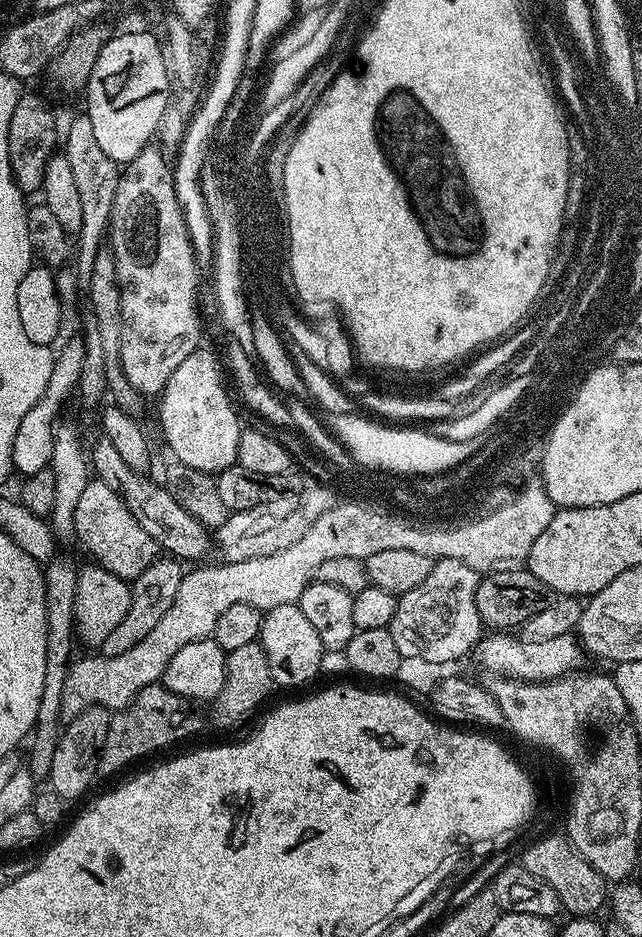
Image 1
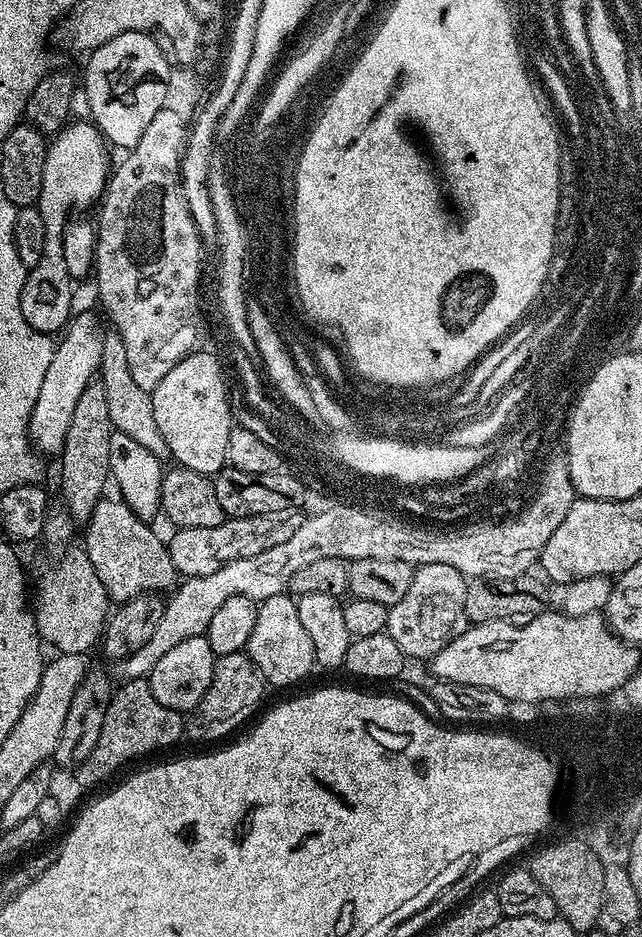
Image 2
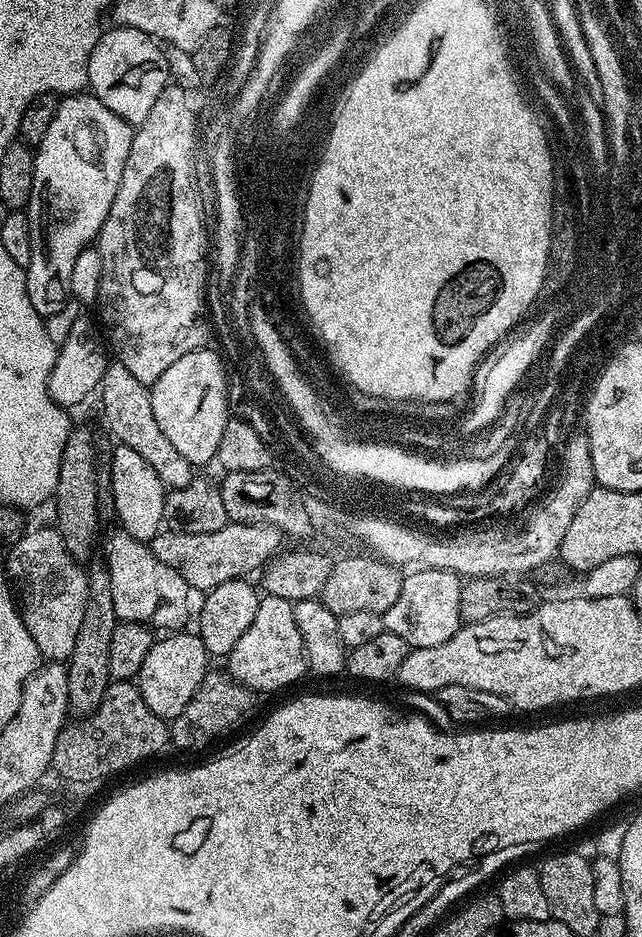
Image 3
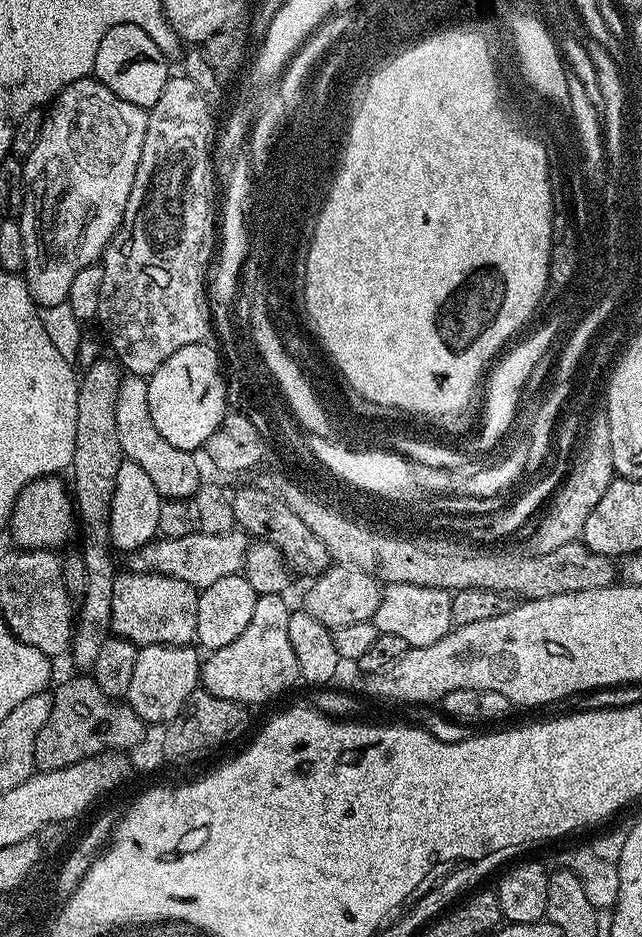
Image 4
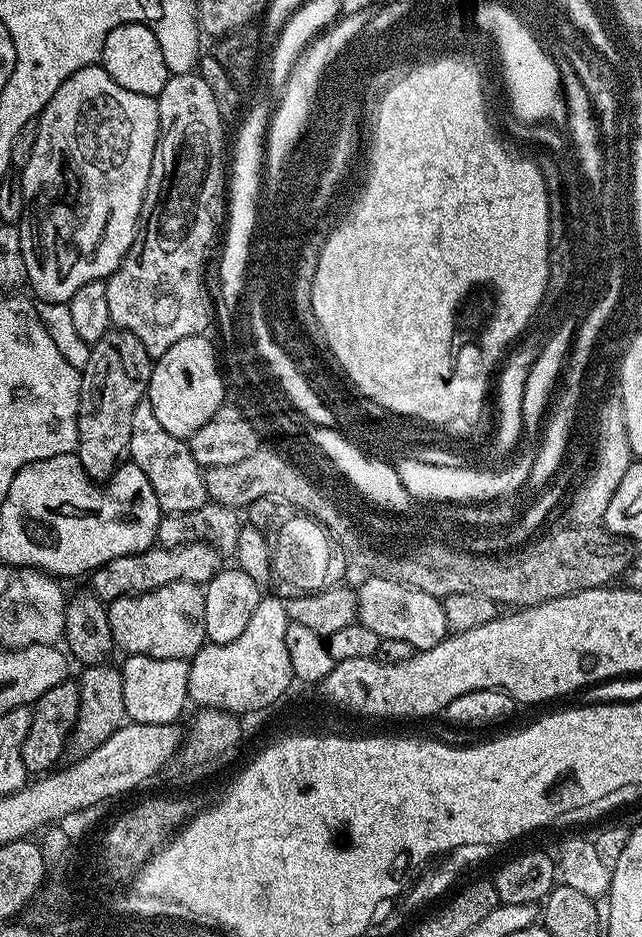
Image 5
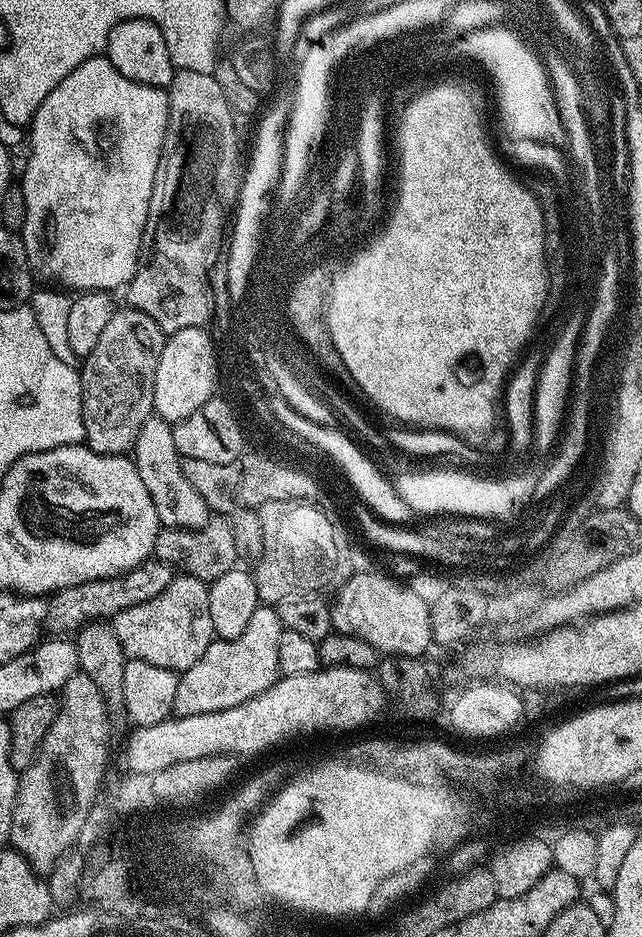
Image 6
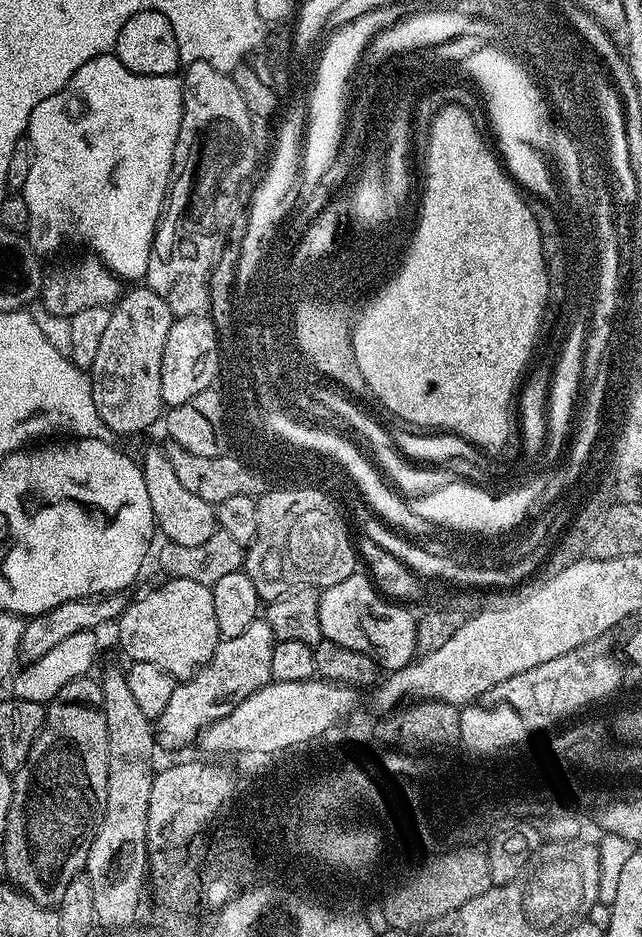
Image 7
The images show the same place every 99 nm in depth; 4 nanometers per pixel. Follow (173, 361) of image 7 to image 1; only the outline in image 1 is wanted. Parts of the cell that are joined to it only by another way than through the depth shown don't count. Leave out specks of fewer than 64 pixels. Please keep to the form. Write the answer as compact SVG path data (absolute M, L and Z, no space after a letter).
M197 347L190 358L186 358L186 362L182 362L182 366L170 374L164 391L158 397L160 428L164 431L169 450L176 455L173 457L179 463L215 474L236 463L242 421L236 417L236 408L224 389L215 354L204 347Z

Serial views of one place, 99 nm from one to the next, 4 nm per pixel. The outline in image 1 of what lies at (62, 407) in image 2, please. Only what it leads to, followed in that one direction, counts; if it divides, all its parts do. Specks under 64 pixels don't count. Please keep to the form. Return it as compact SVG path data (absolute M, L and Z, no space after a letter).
M68 340L61 352L55 353L52 369L50 370L50 382L46 382L46 390L42 398L22 418L22 426L18 426L18 434L14 438L12 447L12 466L21 477L33 476L38 470L49 467L51 451L54 450L54 425L57 423L56 415L64 404L68 395L76 392L76 383L82 374L82 358L84 357L84 341Z

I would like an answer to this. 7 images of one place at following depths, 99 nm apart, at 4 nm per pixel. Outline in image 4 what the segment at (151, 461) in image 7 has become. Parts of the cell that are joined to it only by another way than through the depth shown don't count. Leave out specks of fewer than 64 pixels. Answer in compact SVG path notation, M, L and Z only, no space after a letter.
M128 374L121 379L118 386L118 406L114 406L114 422L118 425L118 442L125 457L146 470L150 482L154 482L154 490L158 490L164 500L190 498L190 494L198 491L202 477L200 468L196 465L197 457L186 450L178 450L178 446L170 446L170 442L166 442L166 438L158 434L154 418L150 418L148 381L145 377Z

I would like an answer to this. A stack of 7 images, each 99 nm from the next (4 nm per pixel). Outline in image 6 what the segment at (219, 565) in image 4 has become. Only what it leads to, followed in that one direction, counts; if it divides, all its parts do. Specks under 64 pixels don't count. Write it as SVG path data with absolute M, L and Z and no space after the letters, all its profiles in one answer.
M149 558L142 561L137 568L132 568L129 572L124 572L120 576L102 578L94 582L82 582L82 586L66 586L66 590L52 593L48 600L48 614L44 628L47 631L52 631L49 632L52 634L75 634L81 628L85 628L87 624L93 624L96 620L111 621L112 617L122 610L126 610L130 606L138 606L138 602L150 602L150 598L158 598L158 594L162 594L162 590L166 590L166 586L170 586L173 578L174 569L170 565L161 560Z

